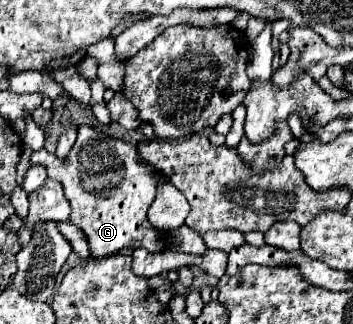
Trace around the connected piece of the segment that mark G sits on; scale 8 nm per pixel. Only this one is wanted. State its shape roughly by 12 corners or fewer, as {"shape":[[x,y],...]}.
{"shape":[[79,125],[65,159],[41,151],[91,257],[165,249],[157,193],[133,143]]}

